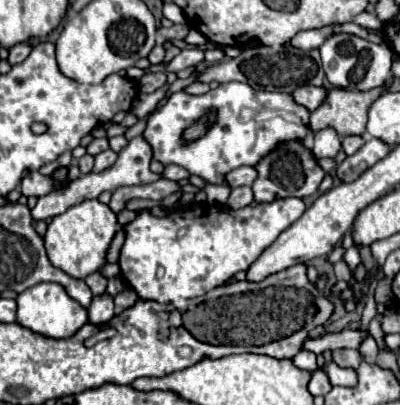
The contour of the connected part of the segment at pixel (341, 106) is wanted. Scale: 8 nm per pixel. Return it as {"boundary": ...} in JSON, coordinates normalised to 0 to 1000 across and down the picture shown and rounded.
{"boundary":[[[830,215],[815,230],[815,244],[805,249],[805,259],[775,279],[775,319],[790,328],[810,314],[835,314],[845,323],[845,333],[910,333],[915,323],[915,279],[920,264],[960,230],[960,215],[945,220],[925,220],[925,225],[875,225],[875,220],[845,220]]]}

